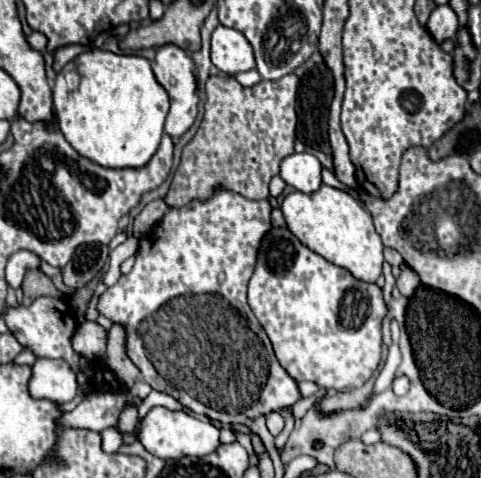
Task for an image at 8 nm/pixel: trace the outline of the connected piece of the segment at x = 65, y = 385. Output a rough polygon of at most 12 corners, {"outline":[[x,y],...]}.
{"outline":[[37,359],[27,387],[55,405],[79,391],[61,359]]}

